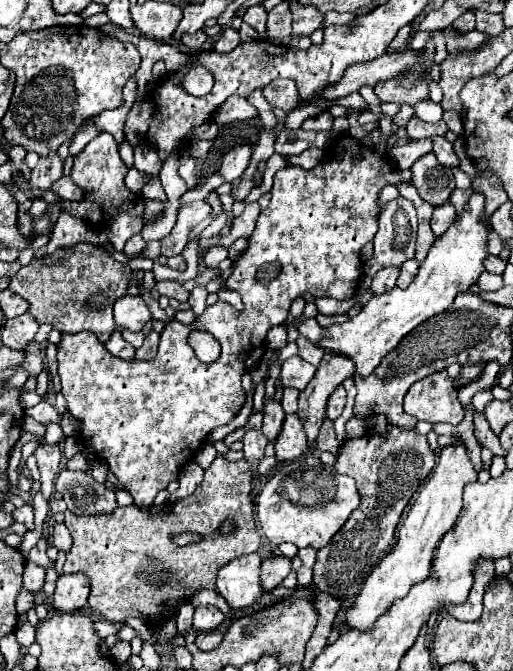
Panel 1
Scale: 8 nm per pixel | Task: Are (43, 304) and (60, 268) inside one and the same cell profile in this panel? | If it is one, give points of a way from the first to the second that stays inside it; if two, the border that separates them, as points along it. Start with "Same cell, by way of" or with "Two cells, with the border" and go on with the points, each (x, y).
Same cell, by way of (44, 303), (47, 274)

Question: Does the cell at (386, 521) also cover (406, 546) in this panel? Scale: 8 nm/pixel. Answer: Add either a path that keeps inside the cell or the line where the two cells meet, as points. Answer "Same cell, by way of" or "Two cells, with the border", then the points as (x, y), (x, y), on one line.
Two cells, with the border (352, 605), (354, 600), (356, 600), (356, 596), (362, 591), (368, 576), (393, 548), (399, 527)

